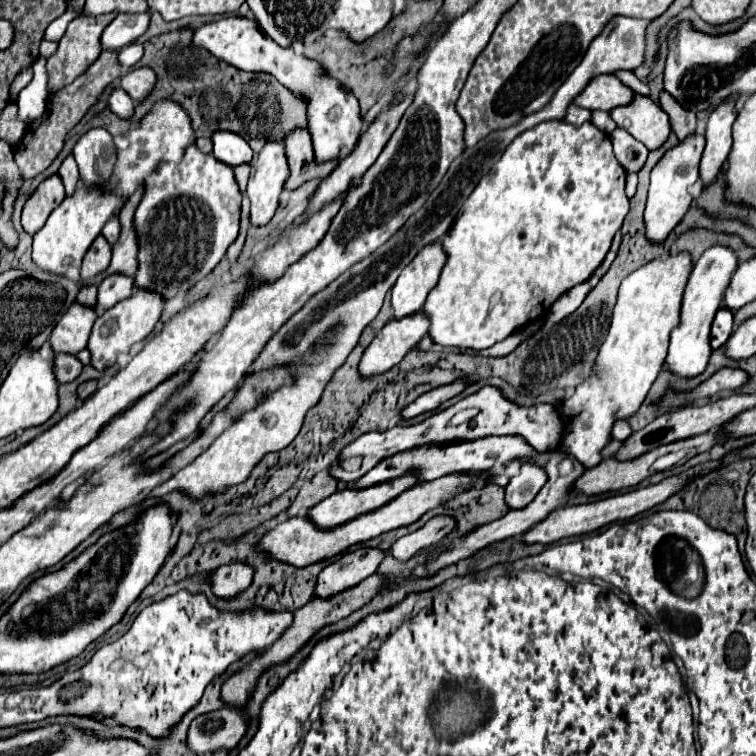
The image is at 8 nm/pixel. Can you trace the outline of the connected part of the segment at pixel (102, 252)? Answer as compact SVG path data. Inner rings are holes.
M97 236L95 242L91 244L91 248L87 250L85 258L83 258L81 280L87 280L87 278L101 274L103 270L107 270L109 262L111 262L111 246L105 242L103 236Z

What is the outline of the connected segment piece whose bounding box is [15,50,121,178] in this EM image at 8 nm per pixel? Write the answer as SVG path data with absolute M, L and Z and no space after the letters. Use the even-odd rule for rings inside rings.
M101 52L101 56L79 76L75 78L69 86L63 86L61 90L57 90L49 102L47 102L47 110L45 114L31 122L25 136L21 138L19 146L17 146L17 154L15 154L15 162L23 174L23 178L35 178L37 174L41 174L43 170L47 170L53 160L59 156L59 152L63 150L65 138L67 134L81 122L81 118L89 112L91 106L97 104L97 100L101 98L103 90L121 74L121 64L117 60L117 52Z

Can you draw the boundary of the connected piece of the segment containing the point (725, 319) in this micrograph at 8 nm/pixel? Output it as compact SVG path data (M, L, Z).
M721 308L711 326L711 348L713 350L721 348L729 340L731 332L733 332L731 324L733 324L733 314L727 308Z

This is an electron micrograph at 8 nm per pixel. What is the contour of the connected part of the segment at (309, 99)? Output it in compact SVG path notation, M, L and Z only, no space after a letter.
M239 16L221 18L217 22L197 28L193 42L207 48L219 60L229 62L231 66L243 72L267 72L275 76L285 88L289 88L289 92L293 92L295 96L299 94L307 102L307 122L317 162L341 156L343 146L345 152L351 152L355 148L361 132L361 116L359 102L353 96L353 92L341 88L341 84L329 78L327 70L319 62L299 56L291 48L281 48L277 42L269 40L269 36L261 32L255 20L245 20Z

